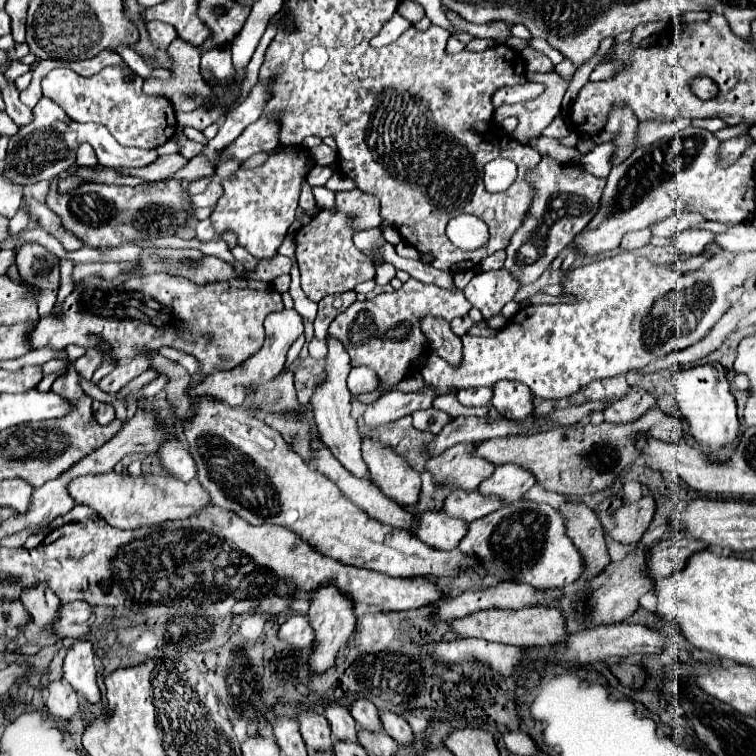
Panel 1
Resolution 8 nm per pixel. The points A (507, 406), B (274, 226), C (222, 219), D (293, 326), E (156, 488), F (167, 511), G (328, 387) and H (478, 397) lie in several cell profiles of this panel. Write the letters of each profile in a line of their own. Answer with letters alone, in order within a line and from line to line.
A
B C
D
E F
G
H

